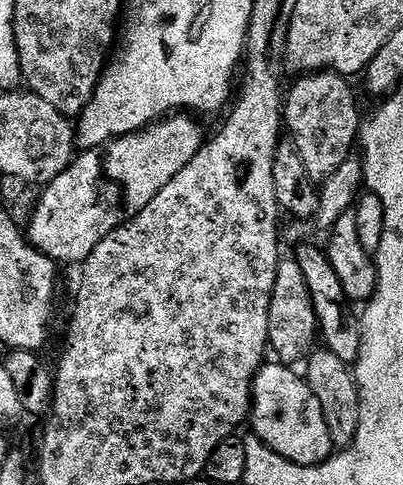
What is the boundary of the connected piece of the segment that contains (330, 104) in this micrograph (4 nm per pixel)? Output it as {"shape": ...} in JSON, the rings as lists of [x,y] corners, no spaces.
{"shape":[[[323,70],[301,74],[297,79],[300,80],[284,99],[282,119],[287,130],[288,127],[292,130],[291,142],[295,143],[298,153],[302,153],[302,161],[306,161],[306,173],[310,173],[314,180],[323,181],[353,154],[362,126],[362,114],[348,84],[351,82],[345,76]]]}

